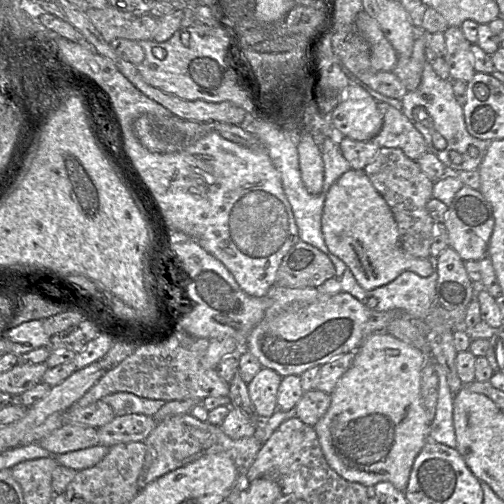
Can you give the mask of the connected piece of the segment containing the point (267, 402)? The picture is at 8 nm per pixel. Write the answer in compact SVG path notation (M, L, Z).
M262 367L247 384L249 397L261 419L268 419L278 409L277 392L281 379L275 371Z

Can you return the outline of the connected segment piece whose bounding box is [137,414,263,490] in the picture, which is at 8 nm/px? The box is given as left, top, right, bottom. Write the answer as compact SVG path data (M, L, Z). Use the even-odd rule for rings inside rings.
M179 414L166 418L156 425L143 441L146 445L144 463L137 479L139 489L164 474L180 468L198 458L218 452L227 452L234 460L240 476L250 468L263 444L256 436L234 440L228 437L220 426L196 419L190 414Z

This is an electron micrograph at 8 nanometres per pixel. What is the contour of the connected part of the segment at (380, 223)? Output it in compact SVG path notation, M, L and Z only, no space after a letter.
M348 170L330 187L324 201L321 229L330 252L347 265L359 285L365 290L373 290L386 285L404 271L412 271L421 277L428 277L433 272L432 265L427 258L416 258L403 251L393 213L364 170Z

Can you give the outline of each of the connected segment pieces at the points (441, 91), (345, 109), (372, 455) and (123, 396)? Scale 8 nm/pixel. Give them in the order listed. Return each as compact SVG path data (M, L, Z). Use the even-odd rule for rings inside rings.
M426 61L423 68L422 79L418 88L414 91L407 92L406 95L401 99L401 111L415 126L415 128L423 135L427 145L427 151L436 155L447 168L453 169L455 171L469 171L479 169L479 166L491 141L475 138L467 131L463 106L457 102L454 96L453 81L455 80L440 78L432 68L431 64ZM418 106L427 110L430 117L434 121L435 130L446 139L447 145L444 150L438 150L434 147L432 142L432 134L430 133L429 128L427 128L415 118L414 109ZM470 145L475 146L479 151L478 156L475 158L471 158L467 152ZM450 151L457 151L460 153L462 155L463 162L461 164L454 164L449 158Z
M350 83L343 100L331 113L332 125L346 138L357 141L370 141L381 130L383 117L377 107L377 101L362 87Z
M375 332L371 334L364 340L364 342L355 352L356 355L351 366L339 379L336 387L331 393L331 404L327 412L313 427L317 433L321 448L328 464L341 477L351 482L361 483L368 488L372 488L380 481L389 481L393 483L393 485L400 491L404 492L409 481L415 458L420 453L424 445L430 440L429 420L421 392L422 369L427 360L427 357L429 357L429 353L424 353L419 349L406 344L388 332Z
M115 392L100 400L111 407L115 416L128 414L153 416L165 404L163 400L142 398L128 392Z

